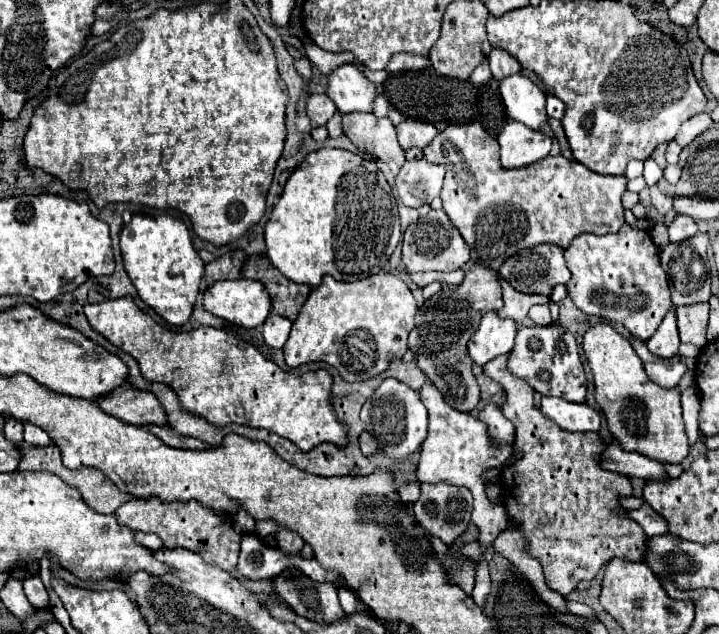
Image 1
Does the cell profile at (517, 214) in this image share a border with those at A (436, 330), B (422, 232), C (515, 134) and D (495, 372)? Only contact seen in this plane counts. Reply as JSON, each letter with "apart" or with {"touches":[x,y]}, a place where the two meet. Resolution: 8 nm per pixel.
{"A":{"touches":[484,266]},"B":{"touches":[460,234]},"C":{"touches":[514,168]},"D":"apart"}

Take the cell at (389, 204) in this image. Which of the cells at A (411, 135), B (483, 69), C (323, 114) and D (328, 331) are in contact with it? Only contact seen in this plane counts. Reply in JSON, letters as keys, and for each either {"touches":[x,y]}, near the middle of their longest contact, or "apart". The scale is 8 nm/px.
{"A":"apart","B":"apart","C":"apart","D":{"touches":[347,281]}}

